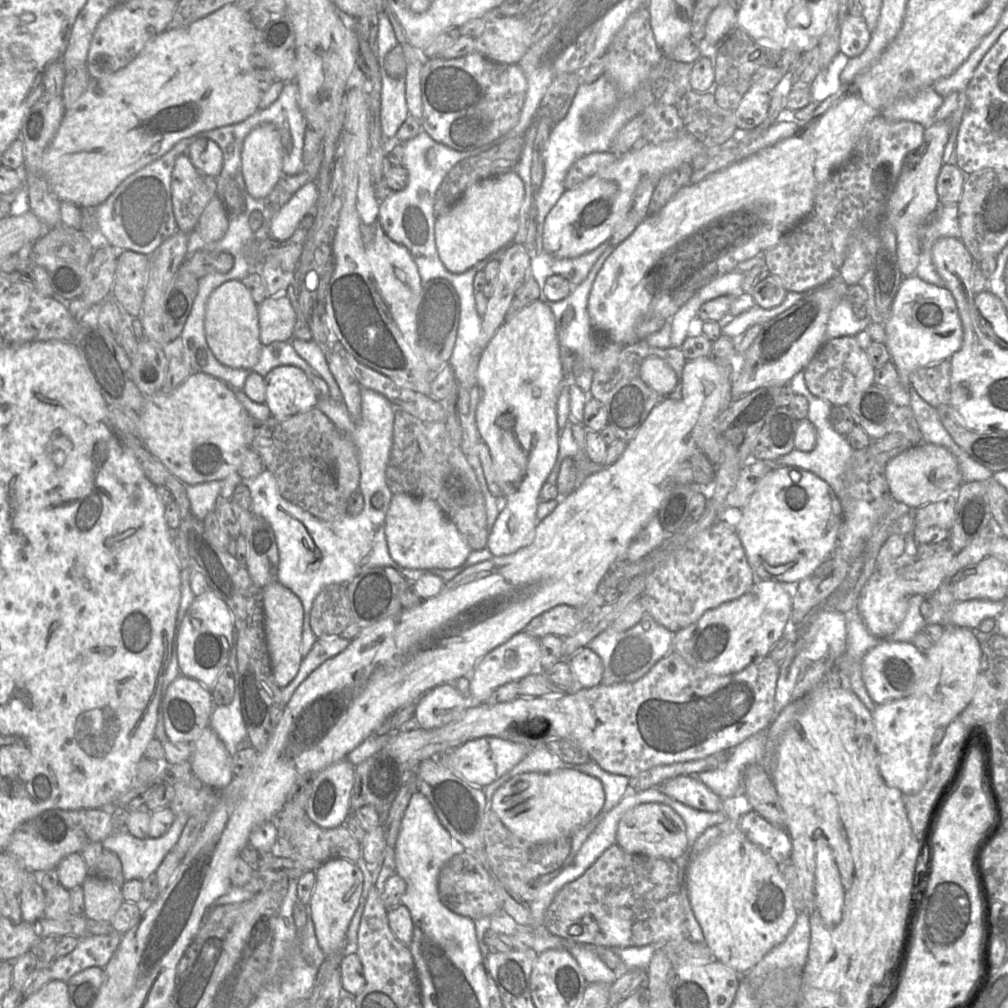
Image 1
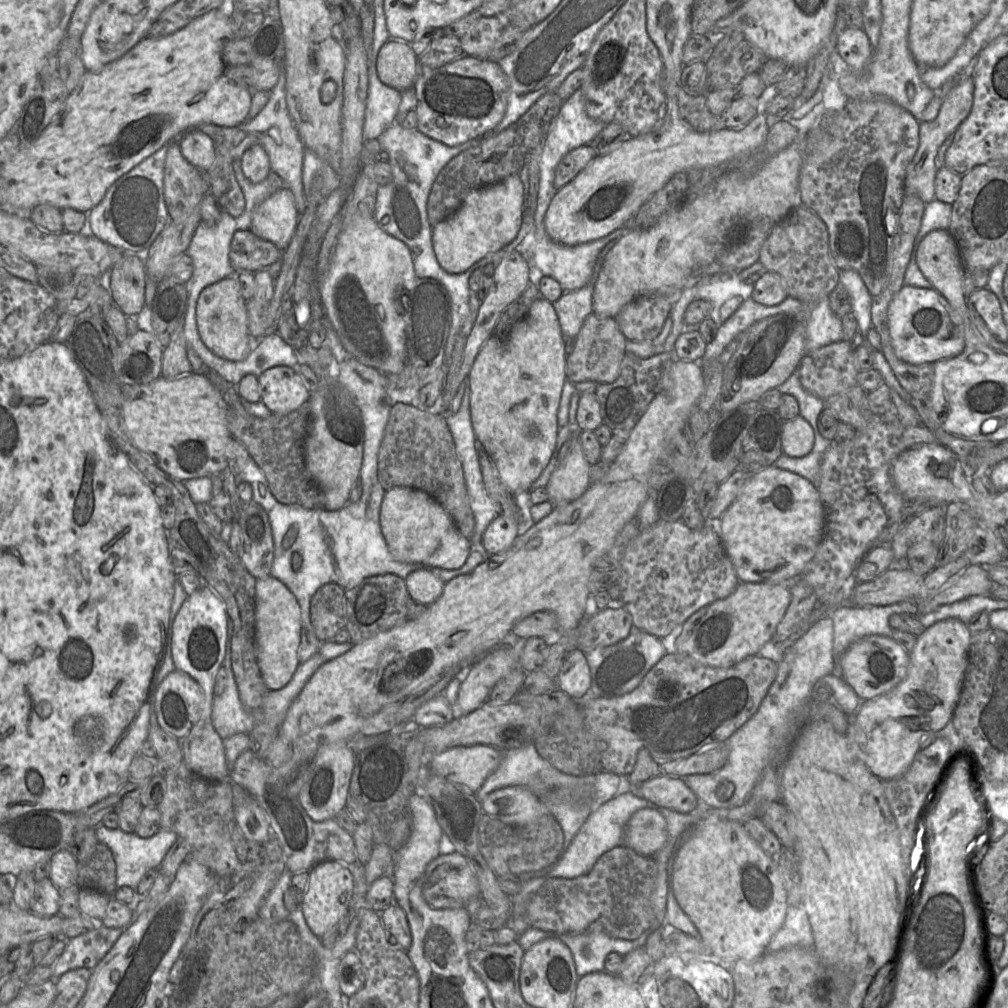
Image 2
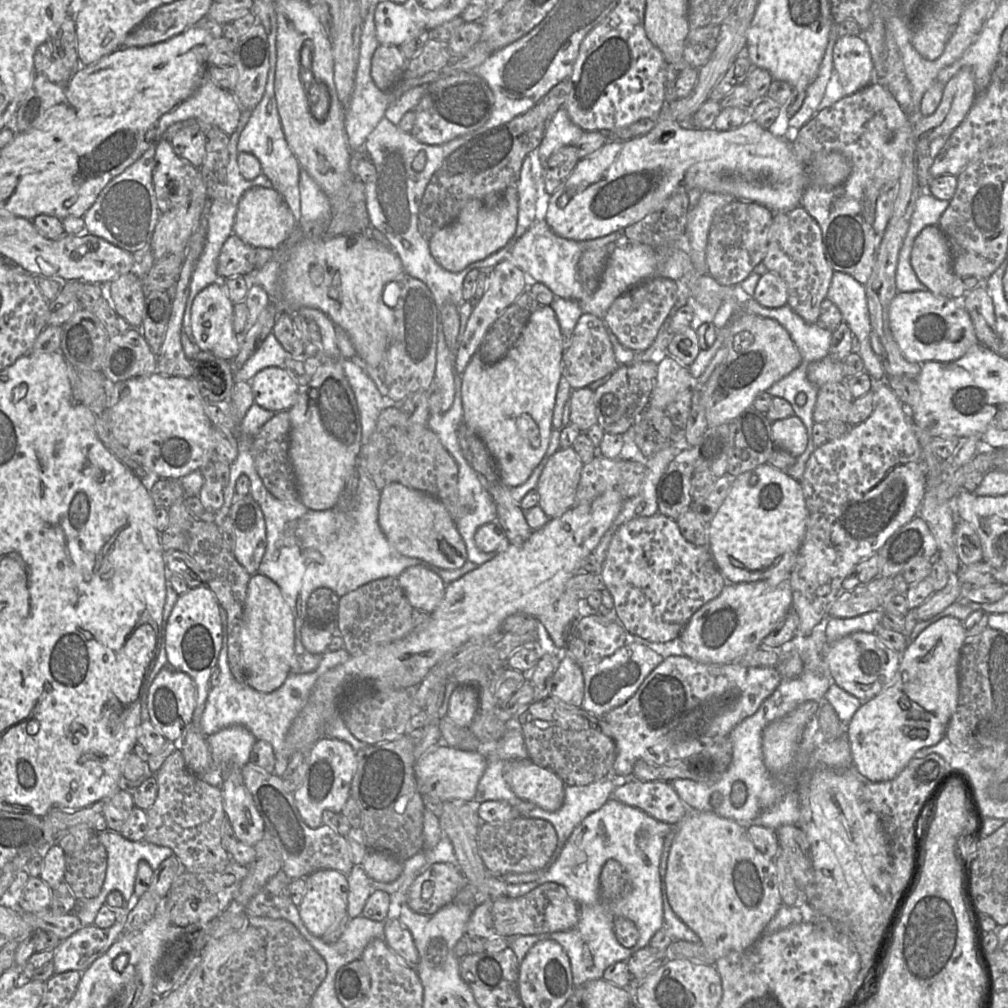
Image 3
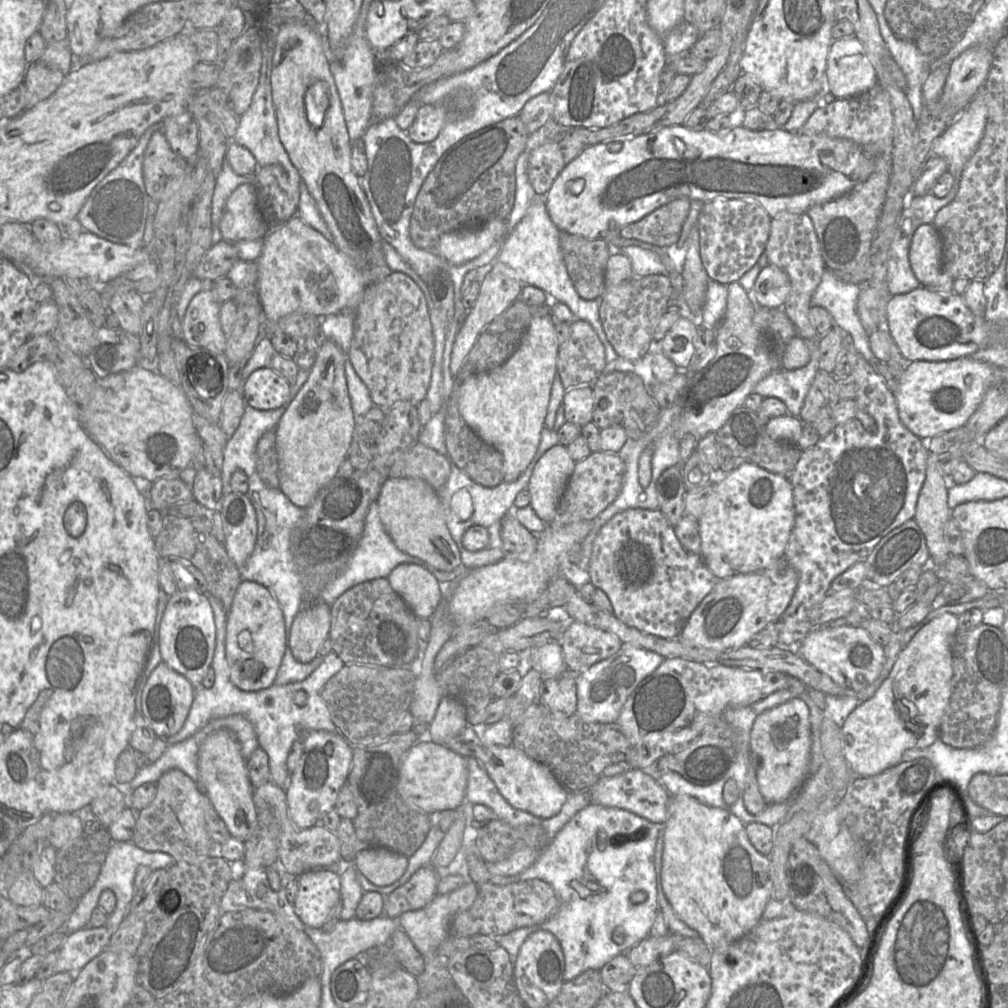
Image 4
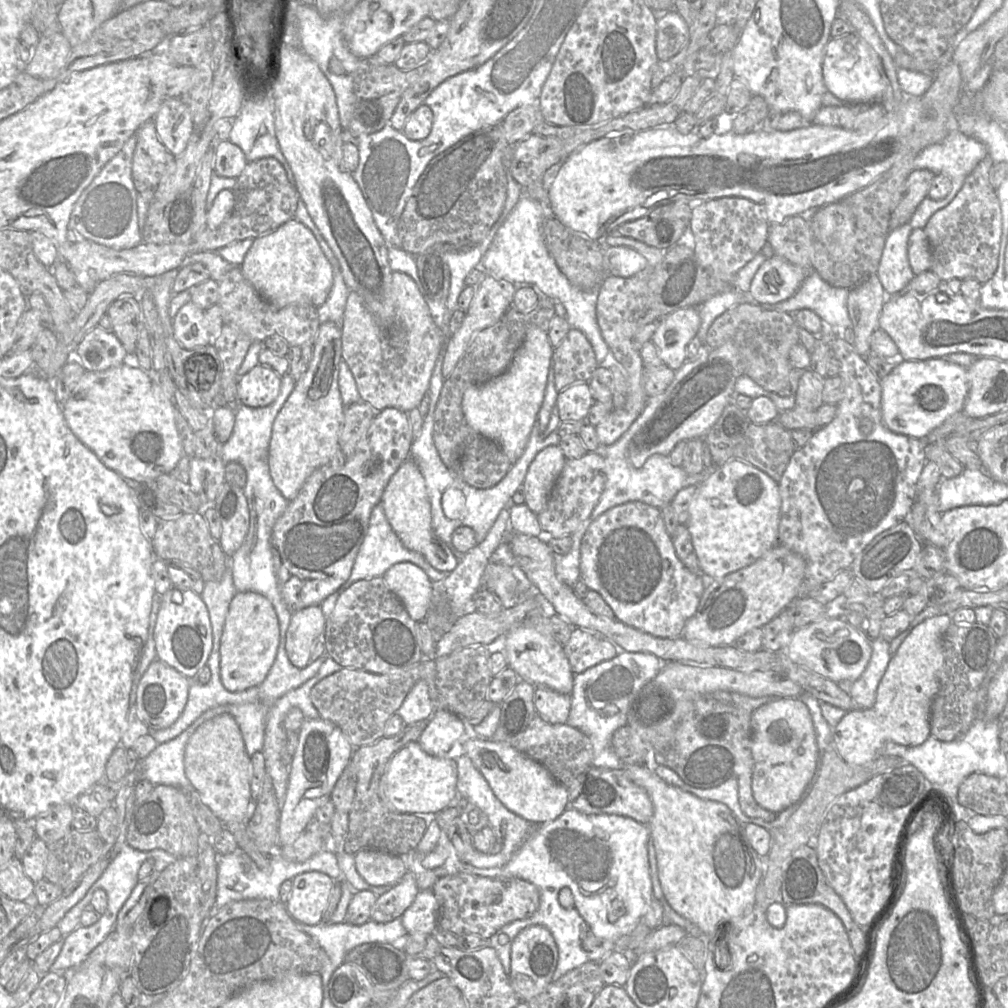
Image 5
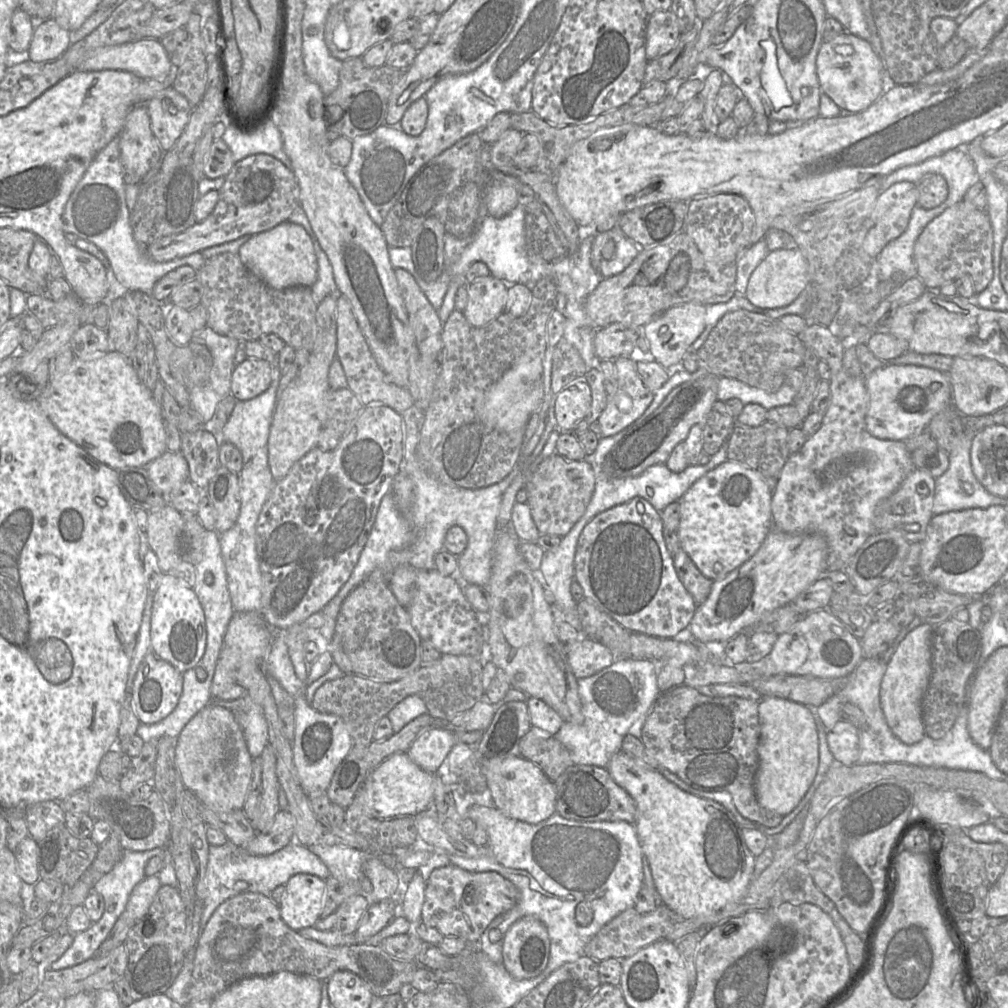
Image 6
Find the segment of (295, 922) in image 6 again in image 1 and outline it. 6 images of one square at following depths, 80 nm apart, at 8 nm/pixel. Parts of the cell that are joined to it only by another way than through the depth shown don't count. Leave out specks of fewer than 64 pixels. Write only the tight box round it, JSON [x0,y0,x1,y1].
[308,858,363,957]

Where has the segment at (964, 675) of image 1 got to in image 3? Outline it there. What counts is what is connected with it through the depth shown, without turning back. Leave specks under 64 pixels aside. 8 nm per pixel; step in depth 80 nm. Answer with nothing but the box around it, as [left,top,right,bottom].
[846,616,966,782]

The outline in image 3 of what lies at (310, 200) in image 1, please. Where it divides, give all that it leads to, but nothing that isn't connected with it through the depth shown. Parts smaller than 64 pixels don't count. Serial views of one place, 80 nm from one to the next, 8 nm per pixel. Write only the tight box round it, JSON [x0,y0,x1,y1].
[233,187,298,250]

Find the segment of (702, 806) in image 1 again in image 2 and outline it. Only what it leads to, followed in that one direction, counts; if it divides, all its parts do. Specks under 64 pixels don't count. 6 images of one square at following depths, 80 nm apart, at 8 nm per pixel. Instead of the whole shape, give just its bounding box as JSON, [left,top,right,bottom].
[631,776,700,814]

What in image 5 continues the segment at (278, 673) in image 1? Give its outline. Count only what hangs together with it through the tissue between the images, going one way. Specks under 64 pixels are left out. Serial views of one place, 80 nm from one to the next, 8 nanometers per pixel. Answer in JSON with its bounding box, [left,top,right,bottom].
[220,592,280,692]

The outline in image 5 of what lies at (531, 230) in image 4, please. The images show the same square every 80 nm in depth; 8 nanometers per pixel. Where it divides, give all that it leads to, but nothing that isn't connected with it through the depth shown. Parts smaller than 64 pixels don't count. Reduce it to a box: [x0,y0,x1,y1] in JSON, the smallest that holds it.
[477,189,612,364]

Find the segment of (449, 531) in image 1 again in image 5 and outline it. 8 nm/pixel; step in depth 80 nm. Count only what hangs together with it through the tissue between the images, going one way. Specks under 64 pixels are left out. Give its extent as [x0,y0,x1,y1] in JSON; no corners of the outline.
[380,459,457,573]

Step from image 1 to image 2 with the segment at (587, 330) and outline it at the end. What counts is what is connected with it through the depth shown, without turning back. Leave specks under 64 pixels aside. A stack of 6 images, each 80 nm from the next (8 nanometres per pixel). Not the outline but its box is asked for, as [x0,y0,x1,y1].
[553,240,618,339]

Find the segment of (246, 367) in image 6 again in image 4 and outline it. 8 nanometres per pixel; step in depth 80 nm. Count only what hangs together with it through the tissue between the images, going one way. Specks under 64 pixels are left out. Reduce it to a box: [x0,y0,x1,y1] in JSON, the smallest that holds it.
[242,367,291,410]

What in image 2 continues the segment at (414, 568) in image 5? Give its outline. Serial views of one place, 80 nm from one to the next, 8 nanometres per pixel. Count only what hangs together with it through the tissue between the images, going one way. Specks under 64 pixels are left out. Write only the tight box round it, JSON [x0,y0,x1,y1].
[405,569,445,606]

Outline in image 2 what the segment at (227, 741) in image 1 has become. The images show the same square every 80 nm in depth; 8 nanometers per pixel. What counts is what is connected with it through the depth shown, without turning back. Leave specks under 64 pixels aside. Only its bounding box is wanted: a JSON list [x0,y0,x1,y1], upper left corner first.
[211,622,254,739]

